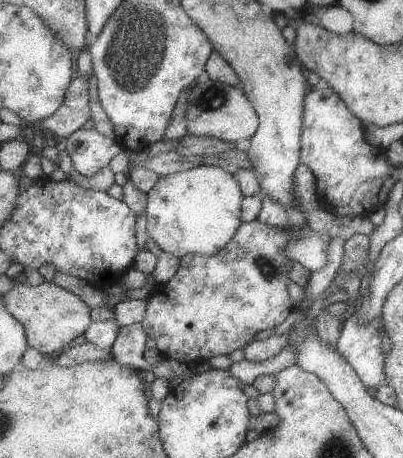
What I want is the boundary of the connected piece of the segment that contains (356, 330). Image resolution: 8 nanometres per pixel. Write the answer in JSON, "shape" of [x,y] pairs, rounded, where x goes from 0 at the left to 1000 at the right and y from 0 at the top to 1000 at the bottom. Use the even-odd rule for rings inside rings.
{"shape":[[[871,686],[861,697],[854,697],[831,753],[831,762],[841,766],[846,779],[864,788],[864,795],[883,810],[886,823],[918,854],[955,836],[950,834],[950,775],[940,762],[940,753],[945,753],[940,723],[950,718],[953,705],[945,686],[908,703],[888,703],[883,688]]]}

